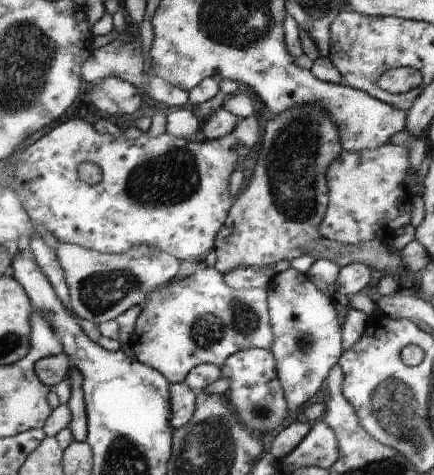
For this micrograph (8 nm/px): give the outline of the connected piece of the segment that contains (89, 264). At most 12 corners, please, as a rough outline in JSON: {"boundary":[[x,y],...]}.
{"boundary":[[52,243],[72,311],[117,319],[178,275],[176,257]]}

